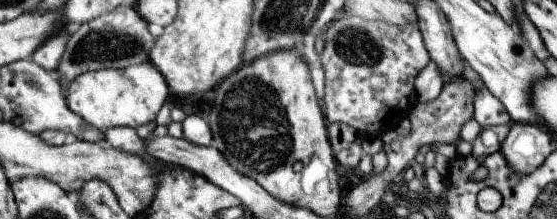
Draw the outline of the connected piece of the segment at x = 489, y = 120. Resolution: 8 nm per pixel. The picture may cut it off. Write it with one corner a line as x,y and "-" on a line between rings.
468,63
463,76
468,82
475,85
477,92
475,95
474,118
482,129
513,123
512,116
506,109
504,102
490,91
480,74
476,73

